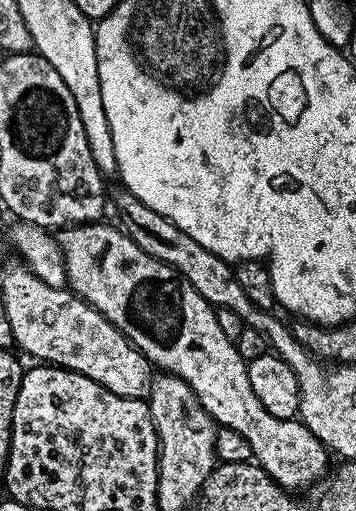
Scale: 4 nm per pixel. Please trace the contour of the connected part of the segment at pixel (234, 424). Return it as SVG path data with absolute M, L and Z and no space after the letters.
M105 223L75 224L56 233L55 239L61 245L65 259L68 287L76 296L99 310L107 322L114 324L146 356L154 369L183 378L183 382L195 390L210 418L220 427L235 430L235 434L243 437L247 446L251 446L252 459L281 488L294 494L312 488L330 467L329 449L319 442L319 438L315 438L315 434L311 434L311 430L307 430L300 419L280 420L275 418L275 414L267 414L267 410L263 410L263 402L255 398L251 378L247 378L249 365L237 353L236 343L223 334L223 330L219 330L214 305L208 304L203 294L199 294L199 290L195 290L195 286L191 286L191 282L187 282L187 278L180 276L170 264L159 262L159 258L151 258L151 254L144 252L124 230Z

